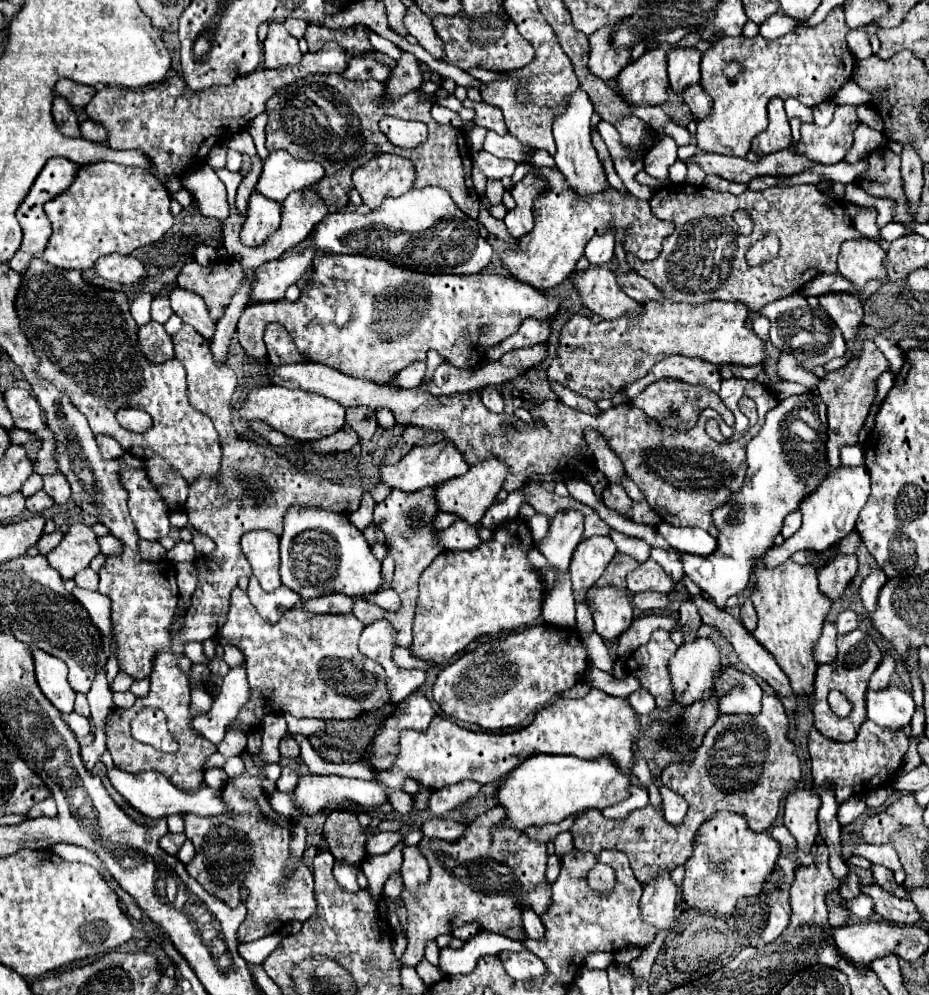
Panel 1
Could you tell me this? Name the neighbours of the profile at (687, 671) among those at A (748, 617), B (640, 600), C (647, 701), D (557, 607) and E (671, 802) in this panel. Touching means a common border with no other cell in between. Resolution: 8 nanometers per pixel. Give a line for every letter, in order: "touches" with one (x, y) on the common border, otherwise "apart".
A: apart
B: apart
C: apart
D: apart
E: apart

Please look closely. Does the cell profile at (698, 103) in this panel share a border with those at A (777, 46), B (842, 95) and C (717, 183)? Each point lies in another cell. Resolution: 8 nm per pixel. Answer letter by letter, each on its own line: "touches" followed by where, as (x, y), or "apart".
A: touches (710, 98)
B: apart
C: apart

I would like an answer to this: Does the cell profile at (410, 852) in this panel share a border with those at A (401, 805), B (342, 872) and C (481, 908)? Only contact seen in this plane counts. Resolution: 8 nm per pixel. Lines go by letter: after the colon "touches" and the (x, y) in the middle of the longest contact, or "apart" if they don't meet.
A: apart
B: apart
C: touches (429, 871)

